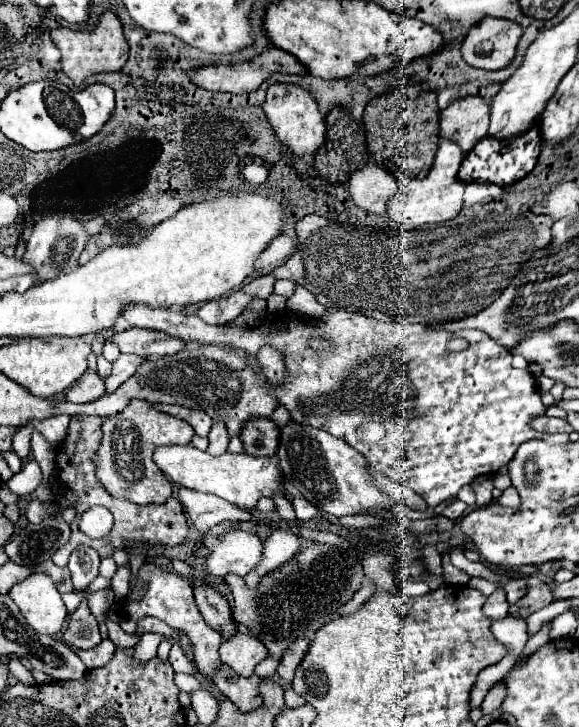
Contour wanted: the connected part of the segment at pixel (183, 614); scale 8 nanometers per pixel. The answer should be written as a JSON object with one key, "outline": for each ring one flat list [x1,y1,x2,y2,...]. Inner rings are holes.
{"outline":[[144,564,140,568,138,574,138,586,134,590,142,590,142,584,148,582,148,590,144,594,142,600,138,602,130,602,124,608,124,616,132,618,132,620,142,620,146,616,154,616,162,622,166,622,170,628,184,632,192,646,194,646,194,664,200,676,204,676,206,680,212,680,212,676,216,674,216,670,220,668,220,656,218,656,218,646,222,642,222,638,216,634,216,630,212,630,204,620,202,614,198,612,198,606,194,602,194,594,192,594,192,586,188,582,182,580,182,576,174,574,174,572,164,572,152,564]]}

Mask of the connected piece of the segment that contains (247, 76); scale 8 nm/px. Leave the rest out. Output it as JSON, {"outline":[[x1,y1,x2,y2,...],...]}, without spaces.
{"outline":[[268,48,264,54,256,56,252,62,244,62,244,64,234,64,234,66,204,66,204,68,198,68,196,72,192,72,192,82,196,82,198,86,206,88,206,90,214,90,214,92,230,92,230,94,250,94,250,92,256,92,260,88,260,84,264,80,268,80,272,74,276,72,282,72,282,74,302,74,306,76,308,74,308,68,304,64,298,64,298,60,284,52,284,50,278,50,278,48]]}

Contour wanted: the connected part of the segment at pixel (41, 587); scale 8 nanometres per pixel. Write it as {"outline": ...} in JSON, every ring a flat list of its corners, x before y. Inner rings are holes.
{"outline":[[34,572,24,582,16,584,8,596,38,634,54,636,62,630,68,610,50,576]]}

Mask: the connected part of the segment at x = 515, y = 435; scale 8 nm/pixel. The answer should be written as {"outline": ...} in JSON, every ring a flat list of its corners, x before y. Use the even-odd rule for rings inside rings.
{"outline":[[134,304,134,308,126,308,122,316,130,322,130,326,158,330,184,342,242,350,248,364,256,372,260,368,256,362,258,350,262,346,278,350,284,354,286,378,284,382,270,386,270,392,290,412,290,420,342,438,366,456,374,472,380,472,386,478,418,492,426,500,428,510,434,510,438,504,456,496,458,490,474,478,496,474,514,458,518,444,532,440,534,434,538,438,540,434,550,436,546,432,536,432,530,426,532,418,546,414,536,378,528,370,512,368,512,354,480,330,446,332,434,330,428,324,380,322,360,312,346,312,342,308,328,308,324,316,308,322,288,310,282,310,268,314,262,324,256,324,254,328,210,326,198,316,172,312,168,308,142,308,138,304],[314,338,324,338,330,346,326,350,312,350,310,340]]}

